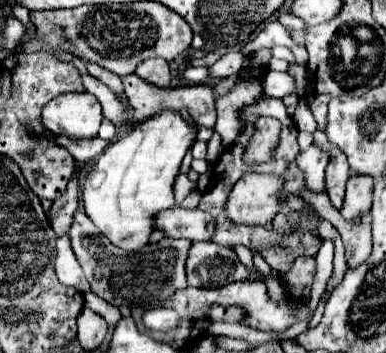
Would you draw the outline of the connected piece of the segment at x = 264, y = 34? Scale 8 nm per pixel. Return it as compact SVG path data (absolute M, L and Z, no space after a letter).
M264 20L258 30L254 30L248 38L248 42L244 44L242 52L244 54L252 54L256 48L274 48L274 46L288 46L294 54L298 56L304 56L304 48L296 46L292 36L286 32L286 28L276 22L276 20Z

